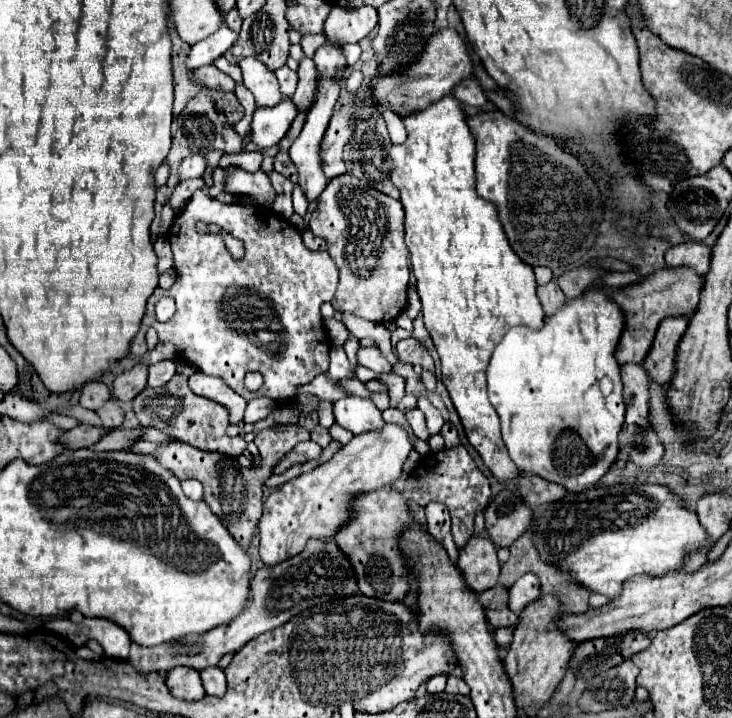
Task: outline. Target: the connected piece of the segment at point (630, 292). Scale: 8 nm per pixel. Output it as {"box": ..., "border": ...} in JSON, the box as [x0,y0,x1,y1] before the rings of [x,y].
{"box":[612,268,704,364],"border":[[[662,268],[636,284],[614,290],[612,300],[624,312],[624,330],[616,348],[618,364],[626,364],[626,362],[640,364],[652,346],[658,324],[664,318],[694,314],[698,308],[702,286],[704,286],[704,276],[698,276],[692,268]]]}

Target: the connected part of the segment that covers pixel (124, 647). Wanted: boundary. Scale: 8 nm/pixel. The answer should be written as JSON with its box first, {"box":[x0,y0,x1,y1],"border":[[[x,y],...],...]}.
{"box":[46,618,132,660],"border":[[[54,618],[46,626],[56,634],[64,636],[66,640],[70,640],[74,646],[84,646],[88,640],[96,640],[104,648],[106,656],[112,658],[126,660],[132,644],[126,630],[122,630],[114,622],[100,618],[84,618],[80,624],[74,624],[68,618]]]}

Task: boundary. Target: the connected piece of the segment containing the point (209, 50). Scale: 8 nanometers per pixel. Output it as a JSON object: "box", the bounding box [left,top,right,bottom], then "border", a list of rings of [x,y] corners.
{"box":[186,26,238,70],"border":[[[228,26],[218,28],[218,32],[214,32],[206,40],[202,40],[190,48],[190,54],[186,56],[186,68],[194,70],[200,66],[212,64],[218,56],[222,56],[236,42],[236,38],[238,38],[238,34],[234,30],[230,30]]]}

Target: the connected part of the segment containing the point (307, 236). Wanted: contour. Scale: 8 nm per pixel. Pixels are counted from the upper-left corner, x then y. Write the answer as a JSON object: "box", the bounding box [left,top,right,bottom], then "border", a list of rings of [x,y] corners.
{"box":[302,228,326,252],"border":[[[306,228],[306,230],[302,232],[302,238],[304,238],[306,248],[310,248],[310,250],[314,250],[314,252],[316,252],[316,250],[326,250],[326,240],[314,236],[314,234],[310,232],[310,228]]]}

